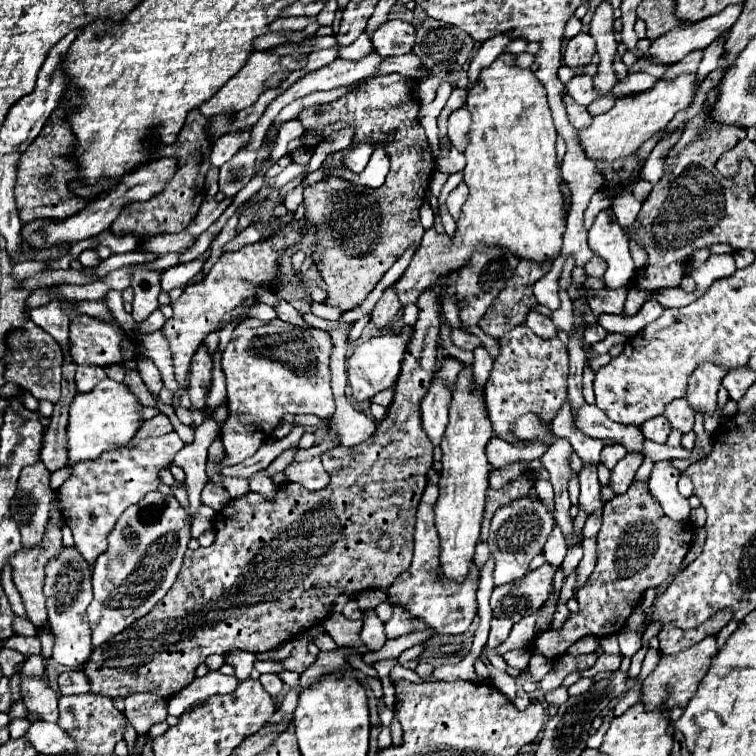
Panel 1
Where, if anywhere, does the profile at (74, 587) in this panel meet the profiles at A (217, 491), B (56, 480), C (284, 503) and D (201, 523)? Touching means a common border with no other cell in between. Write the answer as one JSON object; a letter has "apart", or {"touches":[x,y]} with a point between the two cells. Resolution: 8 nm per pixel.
{"A":"apart","B":"apart","C":{"touches":[90,658]},"D":"apart"}

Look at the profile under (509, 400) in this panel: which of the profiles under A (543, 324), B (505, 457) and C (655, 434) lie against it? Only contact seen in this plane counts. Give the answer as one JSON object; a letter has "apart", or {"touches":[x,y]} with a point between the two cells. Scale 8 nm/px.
{"A":{"touches":[537,334]},"B":{"touches":[507,441]},"C":"apart"}

